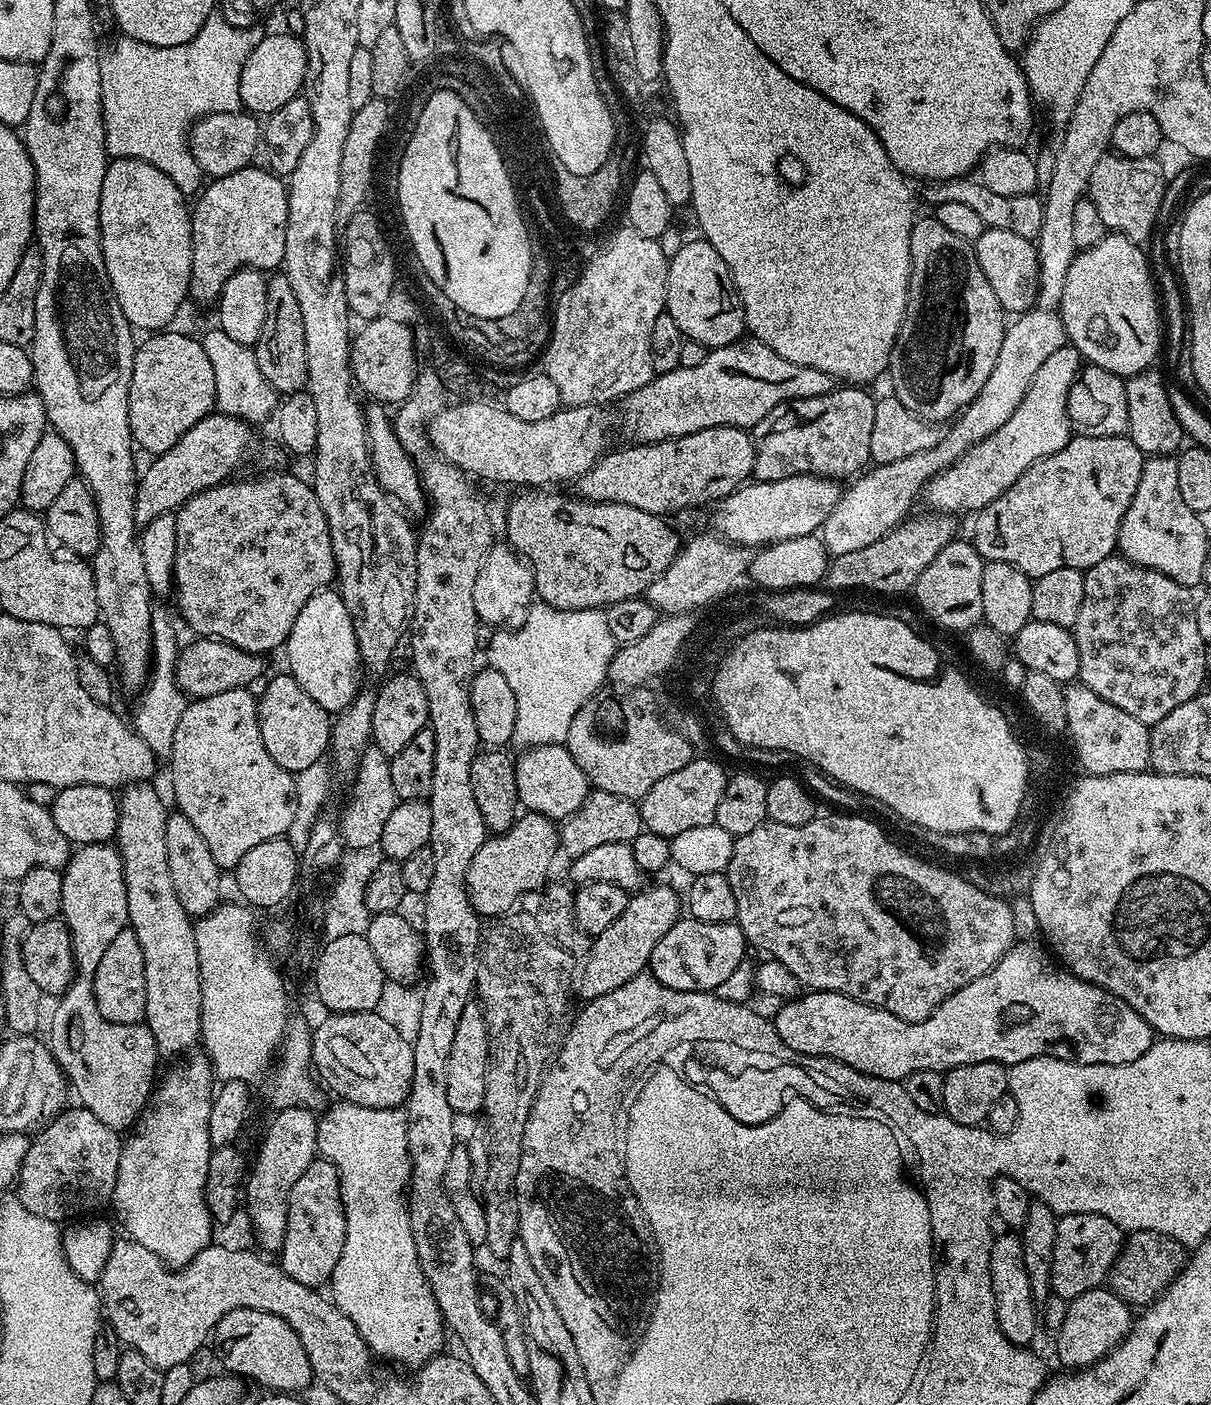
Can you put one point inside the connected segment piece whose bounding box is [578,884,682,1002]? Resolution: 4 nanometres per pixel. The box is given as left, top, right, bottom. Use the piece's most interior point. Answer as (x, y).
(625, 948)

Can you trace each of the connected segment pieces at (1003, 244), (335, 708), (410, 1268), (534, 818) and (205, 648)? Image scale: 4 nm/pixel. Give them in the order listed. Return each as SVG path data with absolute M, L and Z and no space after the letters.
M985 228L974 241L974 247L978 266L982 266L982 274L986 274L986 282L990 282L1005 313L1025 313L1037 303L1040 294L1040 253L1029 237L1014 234L1011 230Z
M325 590L314 594L314 598L302 606L302 614L298 614L298 622L294 622L294 630L290 630L288 635L286 651L287 671L302 686L302 690L306 690L306 694L310 694L310 698L314 698L314 702L330 714L343 712L362 690L358 642L339 591Z
M336 1102L336 1105L325 1116L319 1117L316 1133L318 1134L317 1153L323 1159L329 1160L340 1175L340 1189L342 1190L342 1202L346 1214L346 1238L342 1246L342 1258L338 1258L338 1266L334 1266L334 1274L330 1281L330 1289L332 1288L330 1299L333 1304L340 1307L342 1314L346 1314L350 1318L350 1322L354 1322L354 1326L358 1330L358 1334L362 1334L366 1346L379 1359L381 1356L384 1360L397 1360L398 1363L405 1364L408 1370L415 1370L420 1365L425 1364L427 1360L431 1360L432 1357L441 1355L443 1348L440 1347L444 1344L444 1336L446 1337L446 1325L444 1316L438 1310L438 1302L428 1285L428 1279L422 1274L422 1266L418 1262L418 1250L414 1246L414 1238L410 1234L407 1194L412 1178L412 1159L408 1153L407 1115L400 1108L367 1108L347 1102Z
M525 811L508 832L485 839L466 874L468 901L482 918L511 912L529 894L543 889L548 871L561 851L557 825L548 816Z
M192 638L188 645L179 649L176 657L176 681L185 697L201 700L226 690L248 688L264 672L263 655L247 652L224 640Z

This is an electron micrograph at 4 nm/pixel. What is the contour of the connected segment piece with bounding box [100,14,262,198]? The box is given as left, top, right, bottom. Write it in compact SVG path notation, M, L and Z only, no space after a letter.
M214 14L202 26L202 30L198 30L198 34L194 38L190 38L190 42L182 42L182 46L155 48L146 42L120 38L120 41L118 41L109 52L107 49L100 58L100 73L102 74L104 129L106 130L106 146L108 147L109 157L121 160L129 156L135 160L150 162L150 166L158 166L158 170L162 170L162 174L166 174L166 178L170 178L170 182L174 182L174 186L178 186L178 190L185 198L195 197L202 188L202 173L198 162L194 158L194 154L189 149L188 133L192 125L195 124L201 116L208 116L210 113L237 112L241 109L242 102L241 95L238 94L238 82L242 74L242 66L246 66L246 58L250 58L250 50L254 50L254 46L260 41L262 32L261 29L258 29L259 27L256 26L251 28L236 28L230 22L226 22L223 15Z

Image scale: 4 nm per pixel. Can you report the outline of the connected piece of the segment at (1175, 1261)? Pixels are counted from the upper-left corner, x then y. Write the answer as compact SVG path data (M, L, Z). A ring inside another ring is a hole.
M1138 1230L1125 1239L1119 1258L1108 1272L1106 1284L1114 1295L1124 1300L1125 1304L1147 1306L1158 1299L1176 1281L1185 1263L1185 1245L1154 1230Z

